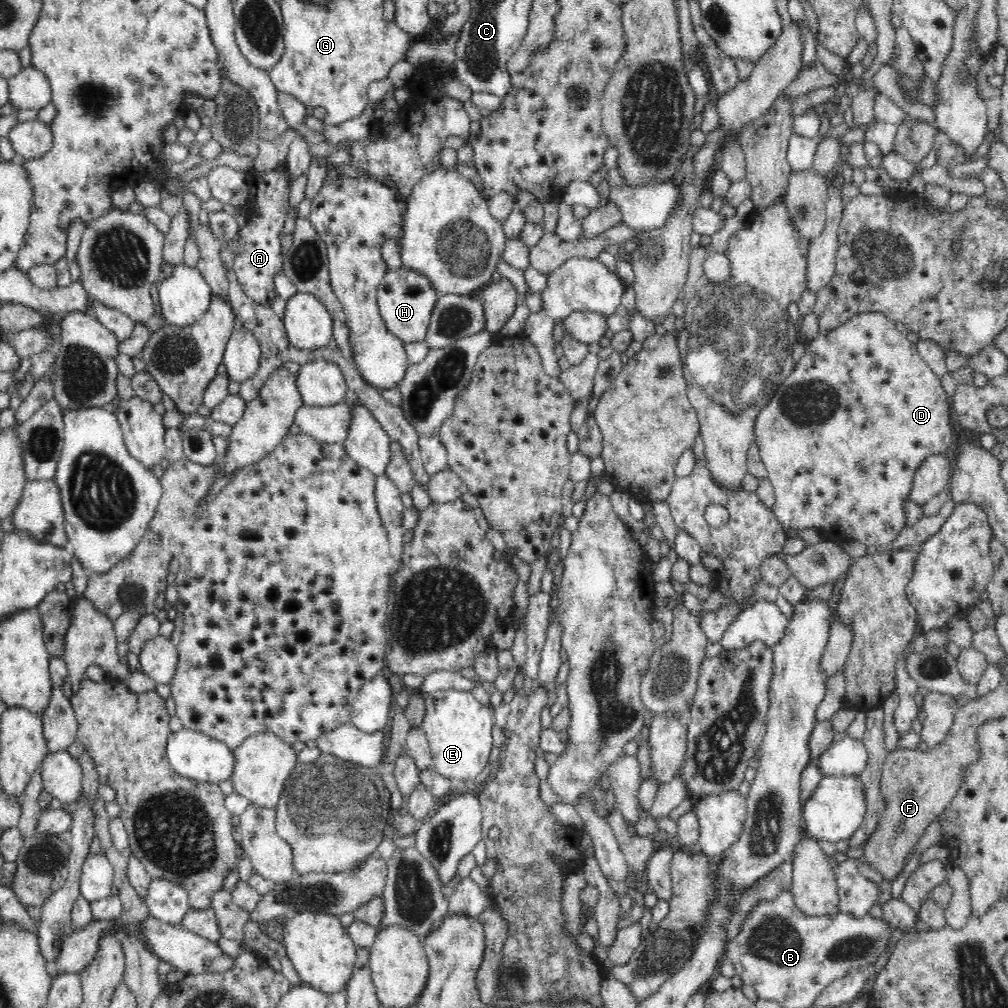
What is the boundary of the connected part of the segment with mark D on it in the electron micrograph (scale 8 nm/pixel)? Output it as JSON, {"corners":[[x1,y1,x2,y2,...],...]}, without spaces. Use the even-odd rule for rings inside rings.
{"corners":[[860,311,848,318,846,323,834,327,826,335,819,335,810,344,806,344,806,354,794,367,792,373,785,382,773,394,768,406,756,417,754,422,754,438,758,445,761,461,768,472,768,479,772,483,775,502,772,506,772,513,776,520,780,521,783,527,790,527,797,530,821,529,826,530,826,536,840,536,850,538,865,546,874,544,887,545,899,536,902,528,906,528,904,520,906,513,900,504,909,499,909,492,914,481,916,470,923,465,923,462,931,457,931,454,951,454,955,441,957,429,950,425,951,398,946,396,942,382,930,369,930,366,920,357,917,346,902,332,898,332,896,326,889,318,881,312]]}

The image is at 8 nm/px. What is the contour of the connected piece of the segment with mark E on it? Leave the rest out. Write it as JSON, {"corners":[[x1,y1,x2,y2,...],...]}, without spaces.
{"corners":[[459,687,425,695,422,729,432,753,432,767,446,778,472,782,488,764,492,750,492,726,497,714]]}

